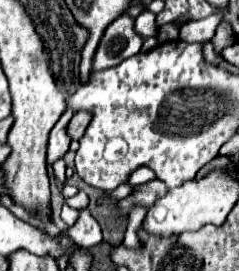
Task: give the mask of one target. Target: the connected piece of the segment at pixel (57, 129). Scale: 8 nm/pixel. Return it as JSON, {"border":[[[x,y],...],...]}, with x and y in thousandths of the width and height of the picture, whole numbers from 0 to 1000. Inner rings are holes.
{"border":[[[276,399],[268,428],[218,472],[209,517],[201,517],[201,605],[226,605],[243,583],[259,583],[285,561],[293,502],[276,487],[276,465],[285,465],[285,450],[293,450],[301,428],[310,428],[310,413],[293,413],[293,399]]]}

